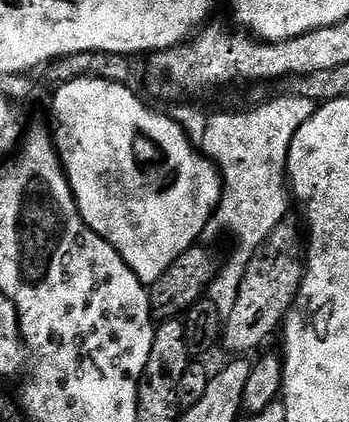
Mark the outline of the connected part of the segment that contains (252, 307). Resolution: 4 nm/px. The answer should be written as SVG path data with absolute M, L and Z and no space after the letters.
M291 221L279 223L250 261L246 277L242 277L238 301L234 301L234 309L230 309L222 323L222 347L233 351L236 357L244 357L240 355L246 354L247 351L259 352L259 347L275 331L277 334L281 330L288 310L296 302L296 294L300 292L305 270L301 228L299 231Z

